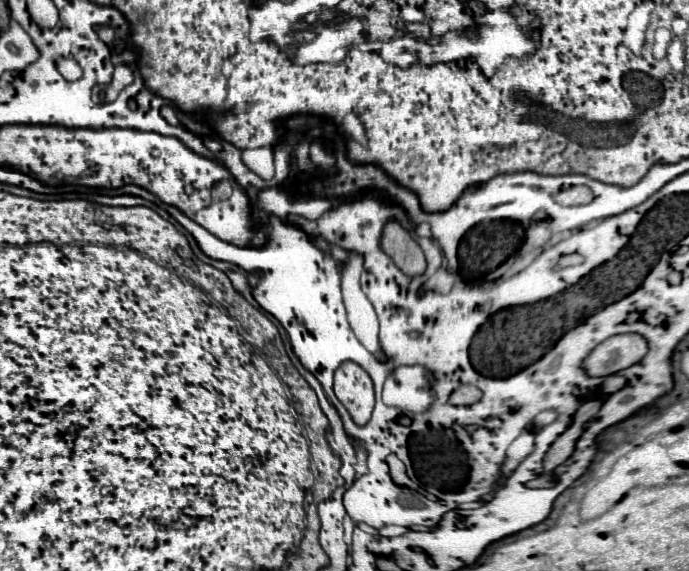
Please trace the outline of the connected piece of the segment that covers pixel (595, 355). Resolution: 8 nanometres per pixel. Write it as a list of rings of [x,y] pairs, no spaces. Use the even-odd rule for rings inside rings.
[[[616,334],[598,344],[582,362],[588,376],[610,376],[638,364],[648,352],[648,342],[640,334]]]

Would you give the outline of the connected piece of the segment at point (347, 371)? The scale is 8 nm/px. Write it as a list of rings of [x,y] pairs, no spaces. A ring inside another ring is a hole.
[[[344,362],[334,374],[334,394],[346,406],[356,424],[366,424],[374,408],[374,386],[364,368]]]

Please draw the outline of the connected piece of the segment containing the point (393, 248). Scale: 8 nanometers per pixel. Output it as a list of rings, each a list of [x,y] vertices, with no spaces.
[[[388,220],[384,226],[382,250],[408,276],[422,276],[426,272],[426,260],[422,248],[396,220]]]

